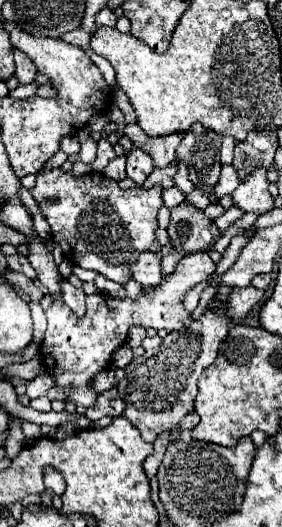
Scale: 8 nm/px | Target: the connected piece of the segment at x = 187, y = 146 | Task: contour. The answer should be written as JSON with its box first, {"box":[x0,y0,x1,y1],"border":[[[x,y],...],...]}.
{"box":[176,130,222,194],"border":[[[192,130],[186,132],[176,152],[176,158],[188,166],[188,178],[192,184],[208,194],[212,194],[222,168],[220,144],[222,136],[216,136],[216,132]]]}

